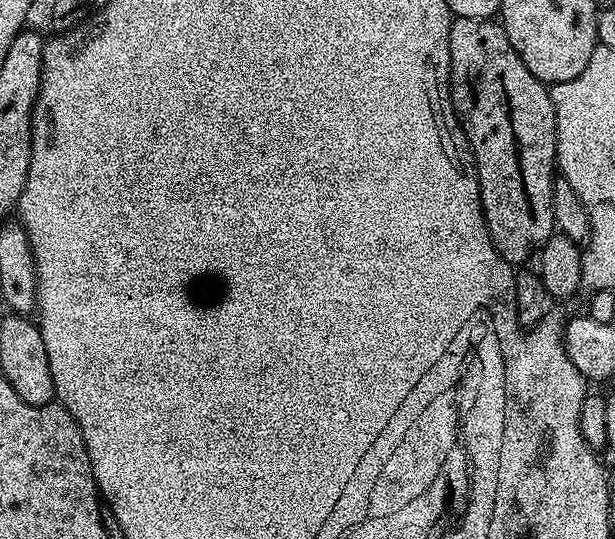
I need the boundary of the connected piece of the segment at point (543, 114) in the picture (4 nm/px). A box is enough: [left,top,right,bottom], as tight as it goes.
[449,18,557,265]

